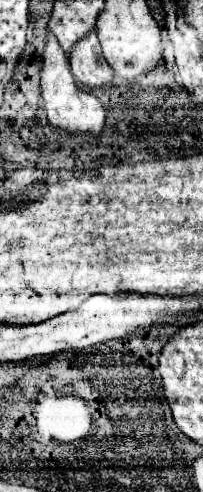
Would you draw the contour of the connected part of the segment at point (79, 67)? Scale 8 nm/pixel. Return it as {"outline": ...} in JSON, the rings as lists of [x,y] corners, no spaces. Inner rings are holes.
{"outline":[[[92,28],[72,50],[70,66],[76,82],[84,86],[106,86],[112,84],[114,74],[108,62],[102,56],[100,42],[96,36],[96,28]]]}

